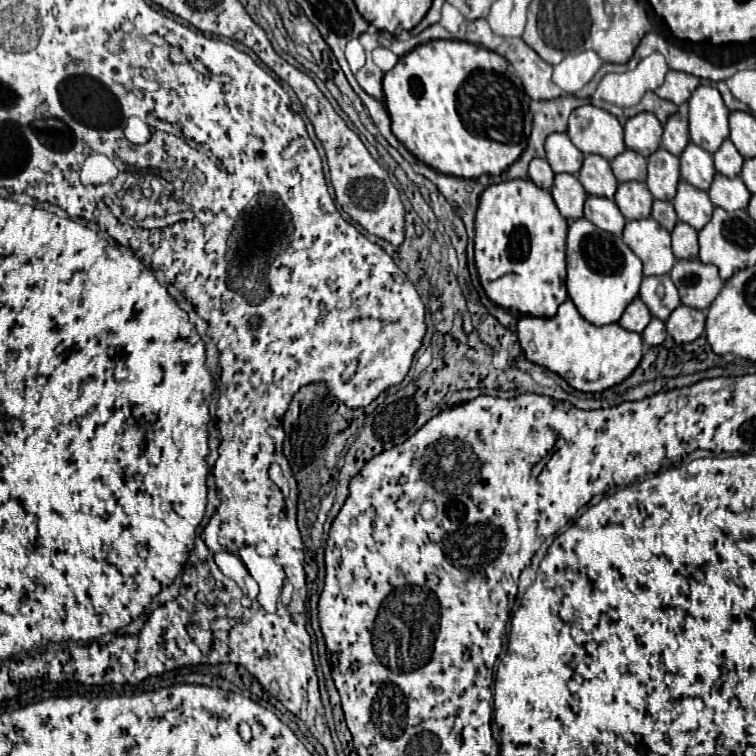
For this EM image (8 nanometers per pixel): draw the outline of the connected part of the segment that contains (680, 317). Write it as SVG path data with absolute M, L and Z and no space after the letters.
M681 304L671 312L665 326L675 342L679 342L679 344L693 342L705 330L705 312Z

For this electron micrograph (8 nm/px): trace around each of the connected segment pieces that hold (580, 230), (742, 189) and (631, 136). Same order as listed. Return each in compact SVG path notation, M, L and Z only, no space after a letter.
M587 218L571 222L567 232L567 292L577 310L591 324L613 324L627 304L639 294L643 282L641 260L633 250L611 232L603 232Z
M715 174L711 188L707 190L713 206L721 206L727 212L735 212L735 210L743 210L749 204L751 192L747 190L747 186L743 184L741 176L735 178L727 178L723 174Z
M641 112L625 122L625 146L641 156L649 156L661 146L661 134L663 126L651 112Z

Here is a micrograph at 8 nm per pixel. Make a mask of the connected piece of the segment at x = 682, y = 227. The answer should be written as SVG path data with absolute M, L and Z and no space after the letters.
M677 222L673 232L671 232L671 240L673 240L673 254L681 260L693 260L697 258L699 252L699 244L697 244L697 230L685 222Z

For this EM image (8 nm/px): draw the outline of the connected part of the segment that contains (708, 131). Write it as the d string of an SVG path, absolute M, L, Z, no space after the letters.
M699 86L689 98L689 134L691 142L707 152L715 152L729 136L729 110L713 86Z

